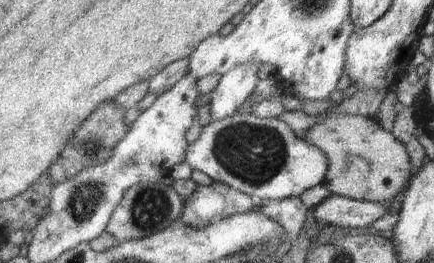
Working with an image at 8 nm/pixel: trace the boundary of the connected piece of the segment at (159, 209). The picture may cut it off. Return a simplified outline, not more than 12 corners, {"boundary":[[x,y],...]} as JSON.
{"boundary":[[160,182],[124,192],[107,231],[120,243],[178,223],[185,200]]}

